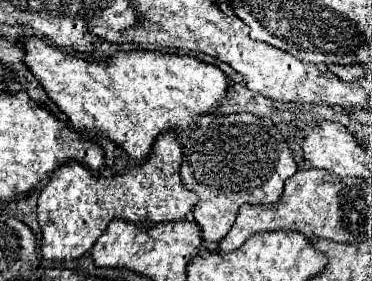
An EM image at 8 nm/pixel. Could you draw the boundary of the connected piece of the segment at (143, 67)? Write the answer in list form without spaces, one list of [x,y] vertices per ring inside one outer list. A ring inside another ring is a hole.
[[[26,35],[22,39],[22,47],[26,49],[22,59],[24,65],[28,65],[32,75],[40,81],[48,97],[56,101],[60,111],[68,115],[70,123],[76,129],[88,129],[92,133],[102,133],[110,137],[134,161],[142,161],[150,155],[152,145],[162,131],[168,129],[180,131],[190,127],[196,121],[196,117],[214,111],[224,101],[226,95],[226,85],[228,85],[226,75],[216,65],[202,63],[190,55],[164,55],[158,51],[138,49],[138,51],[116,51],[114,55],[102,61],[86,61],[82,57],[68,55],[44,43],[36,35]]]

